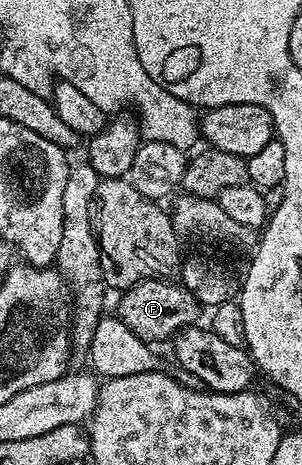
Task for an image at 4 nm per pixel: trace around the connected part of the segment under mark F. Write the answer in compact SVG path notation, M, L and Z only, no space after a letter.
M142 279L132 287L126 288L119 299L119 319L128 327L136 340L144 339L155 343L158 339L170 340L179 334L184 327L198 324L201 304L194 293L182 282L169 279Z

